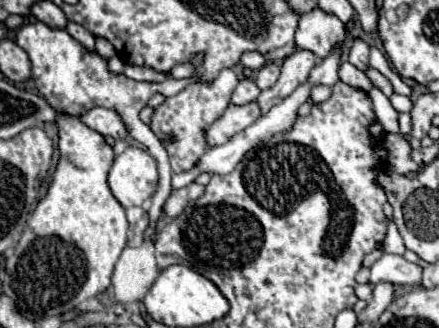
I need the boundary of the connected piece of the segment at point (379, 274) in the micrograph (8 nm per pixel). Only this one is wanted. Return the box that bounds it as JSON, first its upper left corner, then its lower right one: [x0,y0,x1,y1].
[370,252,422,284]

